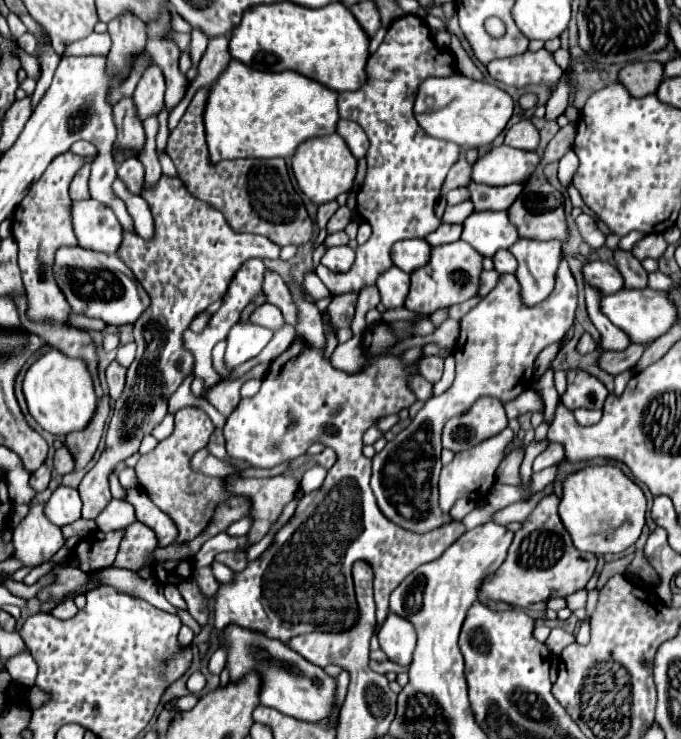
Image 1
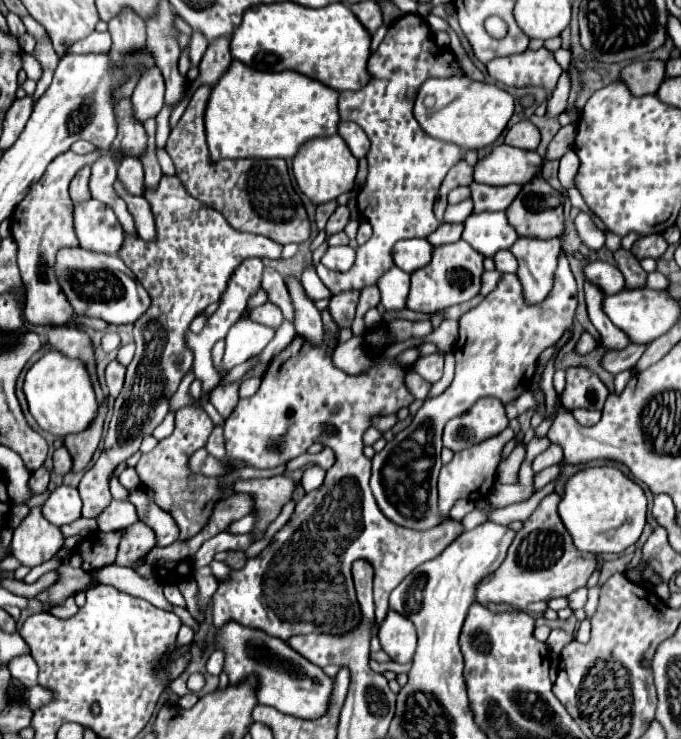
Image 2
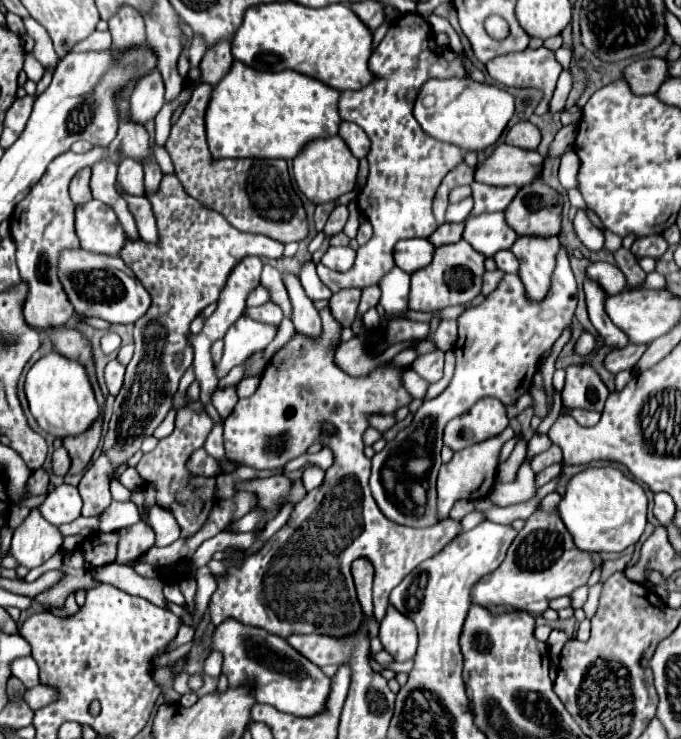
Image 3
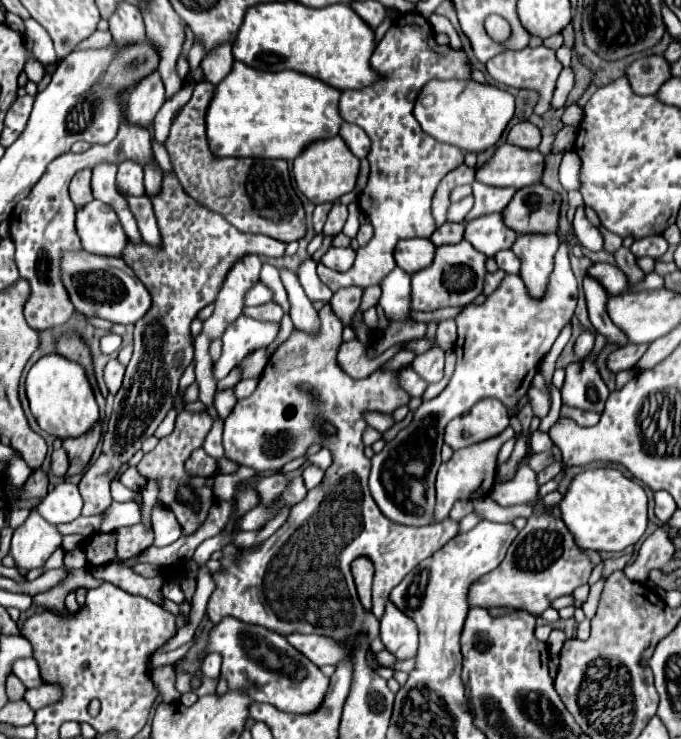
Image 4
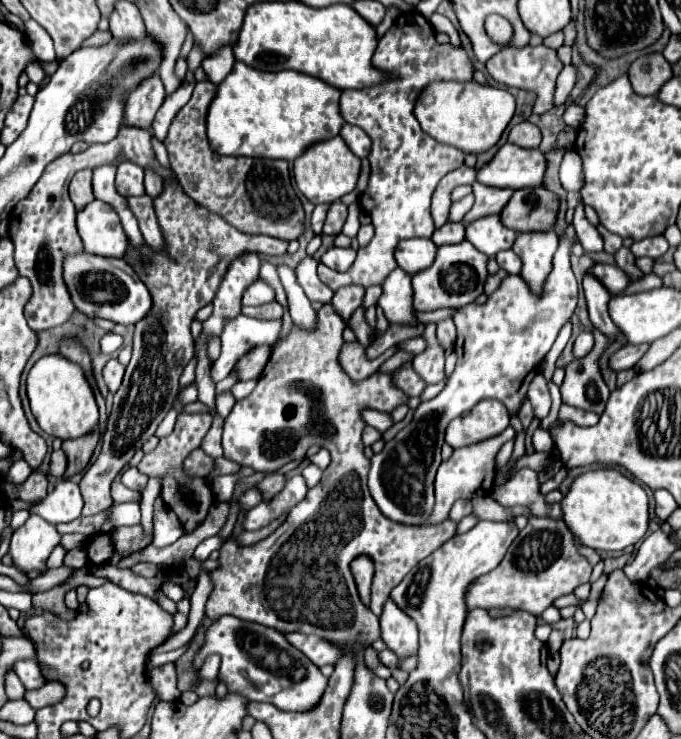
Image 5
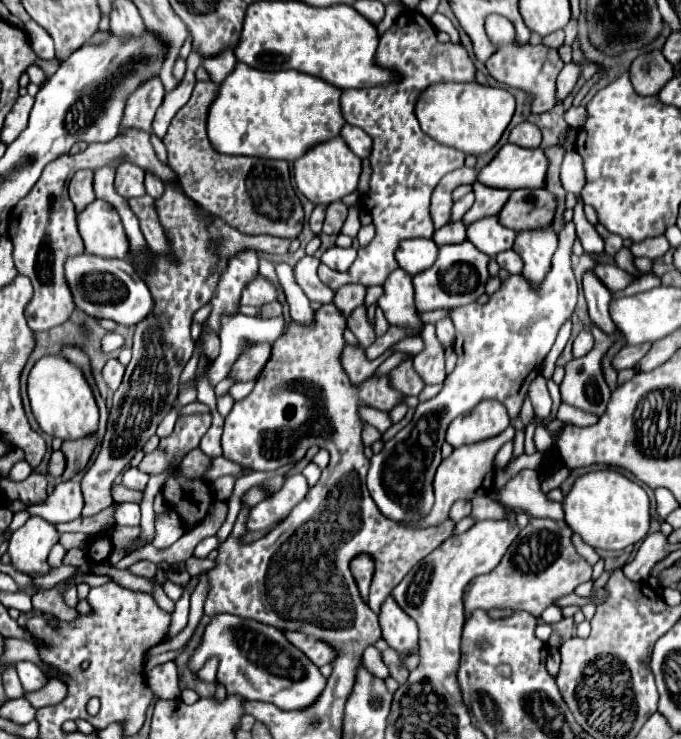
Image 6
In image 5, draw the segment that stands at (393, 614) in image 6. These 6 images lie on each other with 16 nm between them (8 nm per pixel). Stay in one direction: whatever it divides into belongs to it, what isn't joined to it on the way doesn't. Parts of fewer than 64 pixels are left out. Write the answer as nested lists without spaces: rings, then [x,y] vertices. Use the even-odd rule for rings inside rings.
[[[388,598],[382,608],[380,628],[382,628],[382,640],[400,658],[408,658],[408,656],[416,654],[418,628],[414,624],[414,620],[408,618],[406,612],[402,612],[392,598]]]

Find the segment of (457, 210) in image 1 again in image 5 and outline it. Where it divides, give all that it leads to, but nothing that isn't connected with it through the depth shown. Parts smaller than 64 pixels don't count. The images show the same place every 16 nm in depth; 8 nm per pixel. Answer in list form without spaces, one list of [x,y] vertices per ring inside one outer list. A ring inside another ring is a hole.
[[[468,194],[468,196],[464,196],[462,200],[454,202],[452,208],[450,208],[450,220],[452,220],[452,222],[460,222],[460,220],[464,218],[464,214],[472,208],[472,204],[474,204],[474,196],[472,196],[472,194]]]

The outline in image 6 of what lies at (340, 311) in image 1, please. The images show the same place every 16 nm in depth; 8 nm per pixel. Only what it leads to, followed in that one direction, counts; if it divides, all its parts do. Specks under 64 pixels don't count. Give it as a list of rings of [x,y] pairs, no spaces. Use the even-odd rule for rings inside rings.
[[[346,284],[344,288],[340,288],[334,296],[334,304],[348,316],[356,306],[364,304],[364,298],[366,298],[366,290],[364,286],[360,284]]]

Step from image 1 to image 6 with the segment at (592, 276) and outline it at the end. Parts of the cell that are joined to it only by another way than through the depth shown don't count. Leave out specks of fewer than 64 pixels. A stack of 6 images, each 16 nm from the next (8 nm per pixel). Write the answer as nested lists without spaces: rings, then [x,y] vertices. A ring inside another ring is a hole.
[[[598,264],[594,268],[594,274],[604,282],[604,286],[610,290],[610,292],[616,292],[616,290],[624,290],[628,284],[636,282],[638,278],[634,274],[628,274],[624,272],[622,268],[614,266],[614,264]]]

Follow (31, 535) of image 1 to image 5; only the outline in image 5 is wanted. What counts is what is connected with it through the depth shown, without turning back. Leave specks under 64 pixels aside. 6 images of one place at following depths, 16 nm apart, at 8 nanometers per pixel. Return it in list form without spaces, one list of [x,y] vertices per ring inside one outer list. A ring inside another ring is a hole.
[[[32,514],[26,524],[12,534],[8,554],[12,556],[12,562],[20,572],[28,574],[32,570],[38,570],[40,574],[44,574],[48,570],[46,560],[58,542],[60,534],[56,526]]]

